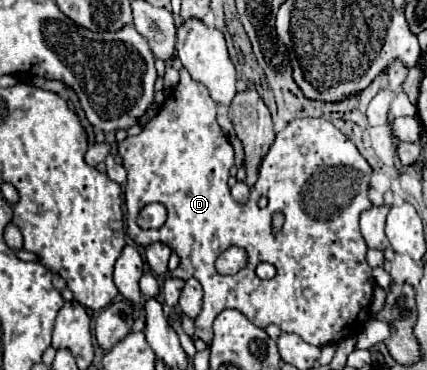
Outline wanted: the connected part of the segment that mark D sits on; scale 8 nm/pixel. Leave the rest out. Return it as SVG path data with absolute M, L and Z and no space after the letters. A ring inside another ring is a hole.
M181 68L179 74L181 74L181 80L179 80L179 84L177 84L177 88L173 88L171 94L167 96L167 100L165 100L161 112L143 128L143 132L141 132L139 136L129 136L125 142L121 142L121 144L119 144L119 154L121 154L123 166L125 166L125 170L127 170L127 184L125 184L124 187L125 206L127 206L127 234L131 236L133 242L137 242L137 244L141 244L141 246L149 246L149 244L153 244L153 242L163 242L163 244L167 244L167 246L169 246L173 252L177 252L179 258L181 258L181 264L177 266L177 270L175 270L171 276L177 276L177 278L189 278L189 276L193 276L193 278L197 278L197 280L201 282L204 299L201 314L195 318L195 336L201 338L205 344L211 344L211 340L213 340L213 320L215 320L223 310L227 310L227 308L239 310L249 322L253 322L253 324L259 326L259 328L265 328L267 324L277 324L283 332L293 332L293 334L301 336L305 342L309 342L309 344L313 344L313 346L325 346L325 344L329 344L329 342L339 342L339 340L343 340L345 336L357 332L357 330L363 326L363 322L367 320L367 316L369 316L369 304L371 304L371 298L373 298L371 266L369 266L367 260L365 260L367 244L365 244L365 240L363 240L363 236L361 236L361 232L359 232L359 214L361 214L365 208L371 208L371 202L369 202L369 198L367 198L369 176L371 176L371 172L373 172L371 166L369 166L369 164L365 162L365 158L359 154L359 150L355 148L355 144L353 144L343 132L339 132L329 120L325 120L325 118L301 118L301 120L299 120L299 118L297 118L297 120L291 120L291 122L277 134L273 146L269 148L267 156L263 158L259 180L257 180L255 186L249 190L249 200L247 200L247 204L235 202L233 196L231 196L229 184L227 184L227 180L229 180L229 168L233 166L233 148L231 148L231 144L229 144L225 132L219 128L219 124L217 124L217 120L215 120L215 116L217 116L217 106L213 104L213 100L211 100L211 96L209 96L209 90L207 90L203 84L191 80L191 76L189 76L189 72L187 72L185 68ZM261 196L267 198L267 206L265 206L265 208L259 206ZM145 202L159 202L159 204L163 204L163 206L167 208L167 220L165 220L165 224L163 224L161 228L143 230L143 228L137 226L135 220L137 220L139 208L147 206ZM275 212L283 212L283 214L285 214L285 222L283 222L283 226L281 226L279 232L273 232L273 224L271 224L271 218L273 218ZM231 246L239 246L239 248L243 248L243 250L247 252L247 266L245 266L243 270L239 270L237 274L221 276L221 274L215 270L215 258L217 258L225 248L231 248ZM259 262L269 262L269 264L273 264L273 266L277 268L277 274L275 274L271 280L261 280L261 278L257 278L257 276L255 276L255 266L257 266Z

